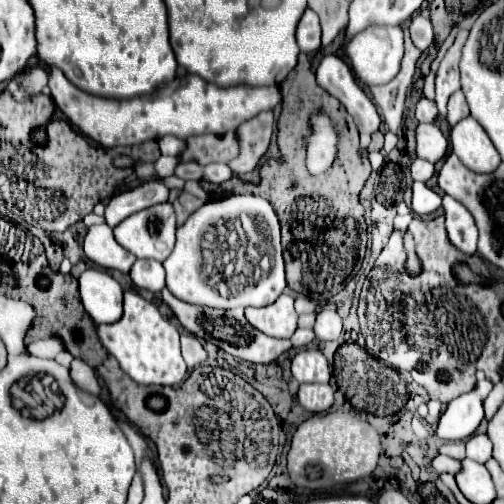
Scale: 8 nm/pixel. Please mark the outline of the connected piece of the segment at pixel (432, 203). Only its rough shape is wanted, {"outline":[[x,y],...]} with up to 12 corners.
{"outline":[[420,181],[412,185],[416,215],[432,215],[442,197]]}

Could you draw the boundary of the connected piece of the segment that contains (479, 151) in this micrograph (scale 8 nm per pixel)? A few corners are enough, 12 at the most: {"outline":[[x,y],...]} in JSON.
{"outline":[[474,117],[452,127],[452,151],[476,173],[500,165],[494,143]]}

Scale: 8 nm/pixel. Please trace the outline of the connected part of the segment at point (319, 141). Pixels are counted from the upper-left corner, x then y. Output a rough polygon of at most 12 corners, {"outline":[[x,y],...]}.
{"outline":[[312,115],[306,167],[324,173],[336,155],[328,117]]}

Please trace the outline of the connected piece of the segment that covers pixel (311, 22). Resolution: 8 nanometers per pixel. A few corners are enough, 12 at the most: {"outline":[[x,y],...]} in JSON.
{"outline":[[306,9],[296,39],[304,53],[320,49],[320,17]]}

